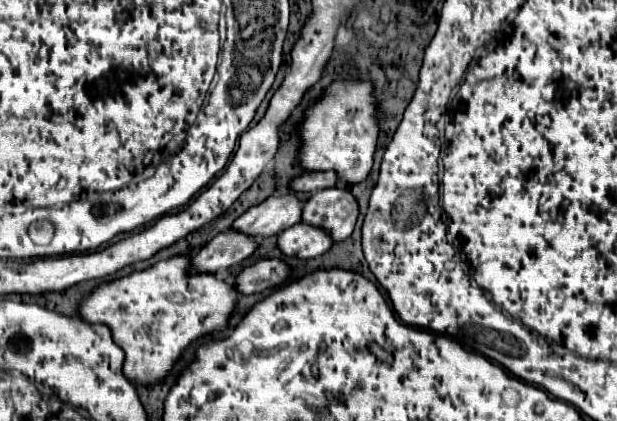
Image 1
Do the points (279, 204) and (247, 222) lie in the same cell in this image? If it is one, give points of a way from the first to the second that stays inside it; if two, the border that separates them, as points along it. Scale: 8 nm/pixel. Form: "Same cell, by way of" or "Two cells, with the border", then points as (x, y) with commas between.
Same cell, by way of (254, 215)

